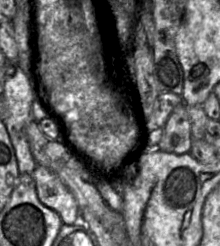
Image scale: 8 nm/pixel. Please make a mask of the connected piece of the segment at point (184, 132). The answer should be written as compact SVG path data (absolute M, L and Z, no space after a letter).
M183 101L173 109L167 119L157 149L181 155L190 152L191 144L191 124L186 111L186 104Z

